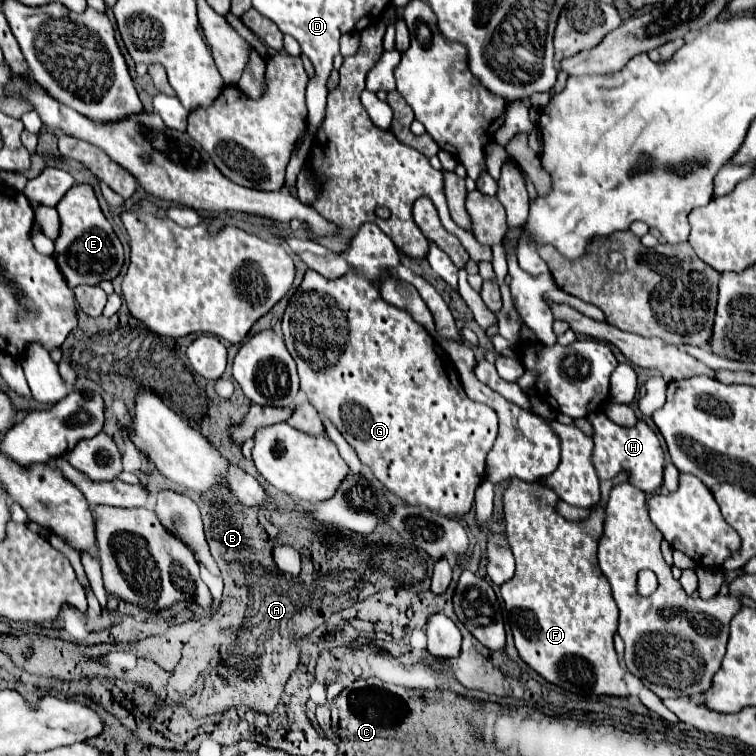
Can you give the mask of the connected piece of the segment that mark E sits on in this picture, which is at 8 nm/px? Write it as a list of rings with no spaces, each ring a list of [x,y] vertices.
[[[73,185],[57,205],[61,229],[55,239],[55,261],[73,289],[77,285],[99,285],[105,279],[115,279],[123,267],[123,247],[111,223],[101,213],[91,185]]]

